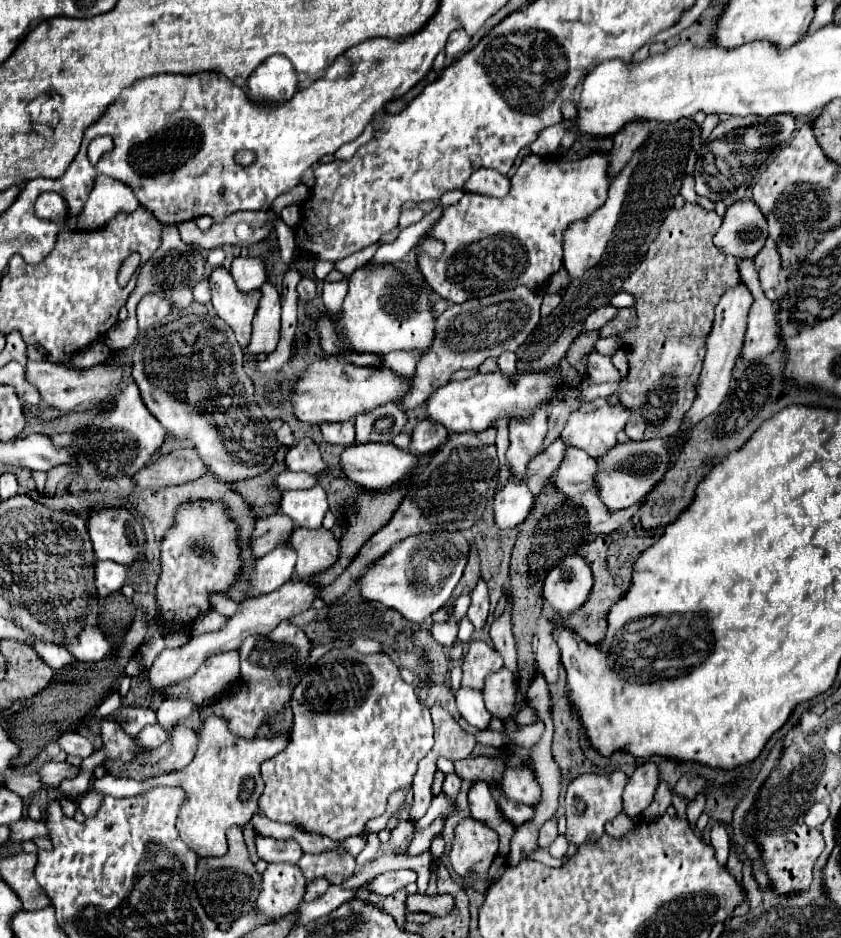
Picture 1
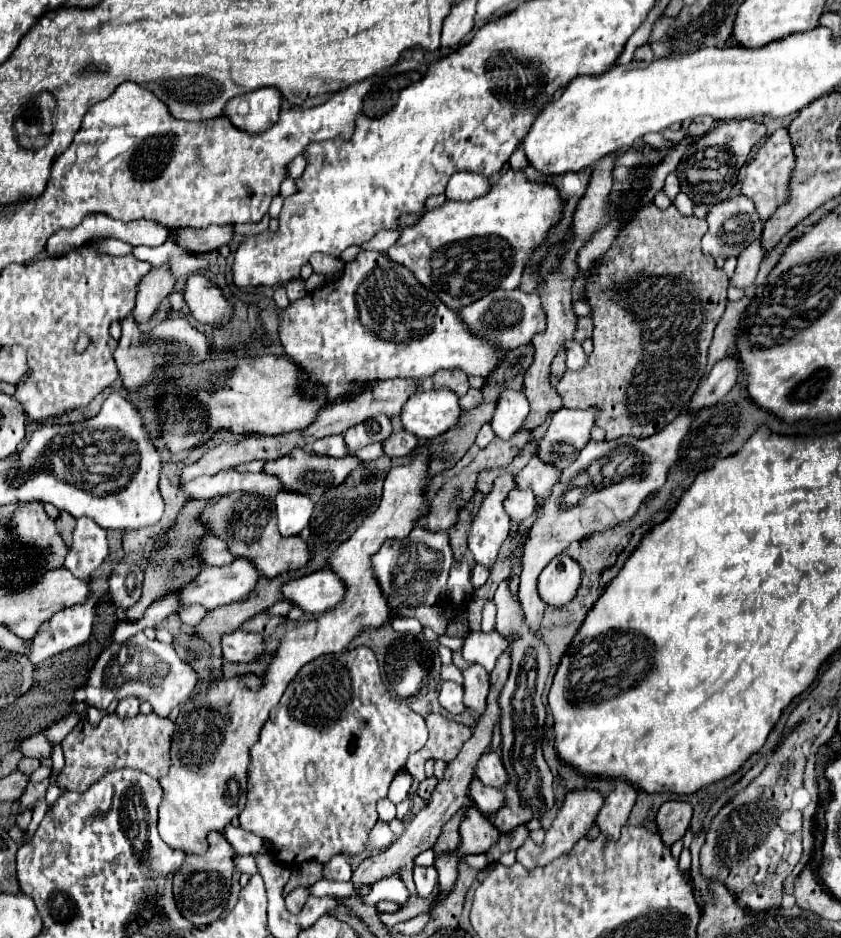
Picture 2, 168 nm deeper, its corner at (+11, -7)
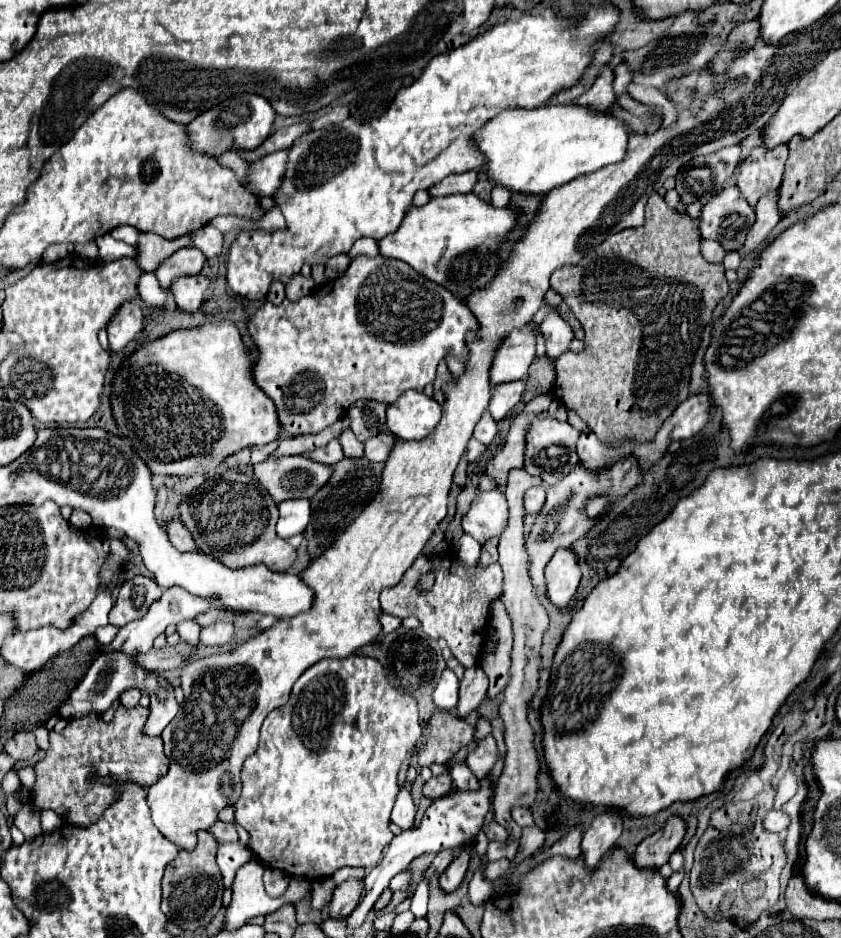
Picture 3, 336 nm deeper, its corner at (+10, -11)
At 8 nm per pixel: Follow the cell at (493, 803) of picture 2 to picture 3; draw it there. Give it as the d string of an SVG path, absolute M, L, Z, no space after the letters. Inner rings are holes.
M454 765L450 769L450 777L458 791L478 791L480 789L480 779L468 769L468 765Z

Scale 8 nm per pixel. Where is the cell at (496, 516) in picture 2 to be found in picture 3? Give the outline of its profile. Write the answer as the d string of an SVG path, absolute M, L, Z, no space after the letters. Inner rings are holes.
M500 489L494 491L480 491L470 511L462 521L462 529L470 533L480 545L484 545L492 537L500 537L506 531L508 521L508 503ZM480 505L486 509L486 515L480 515Z

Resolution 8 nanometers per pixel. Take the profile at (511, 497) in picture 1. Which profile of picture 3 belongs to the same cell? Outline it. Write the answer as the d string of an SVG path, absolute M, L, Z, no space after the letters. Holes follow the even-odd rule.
M534 487L526 491L524 497L524 511L526 513L538 513L546 501L546 489L544 487Z

